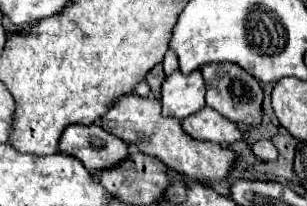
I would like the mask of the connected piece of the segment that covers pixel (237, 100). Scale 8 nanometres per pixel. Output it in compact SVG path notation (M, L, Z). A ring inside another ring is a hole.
M212 62L208 66L202 66L202 76L206 84L206 104L210 108L214 108L232 122L244 122L248 126L260 124L262 88L252 74L232 62Z

